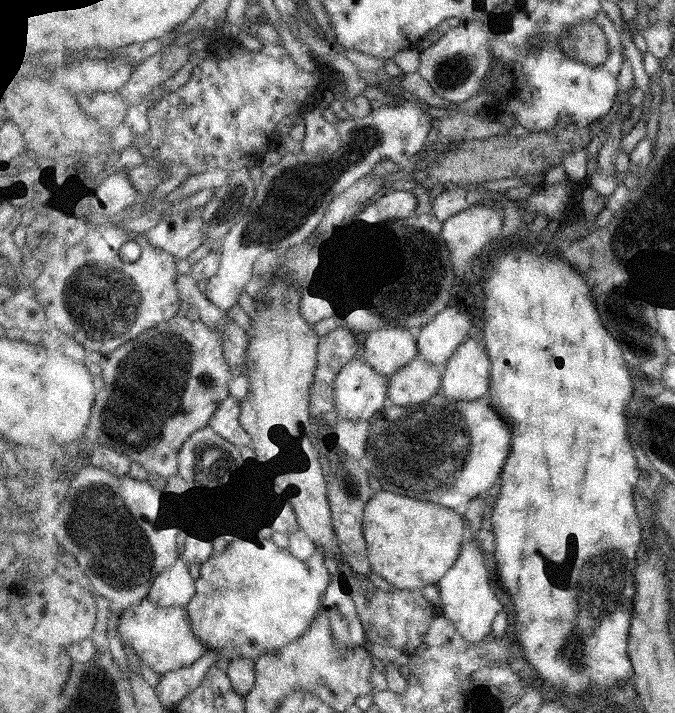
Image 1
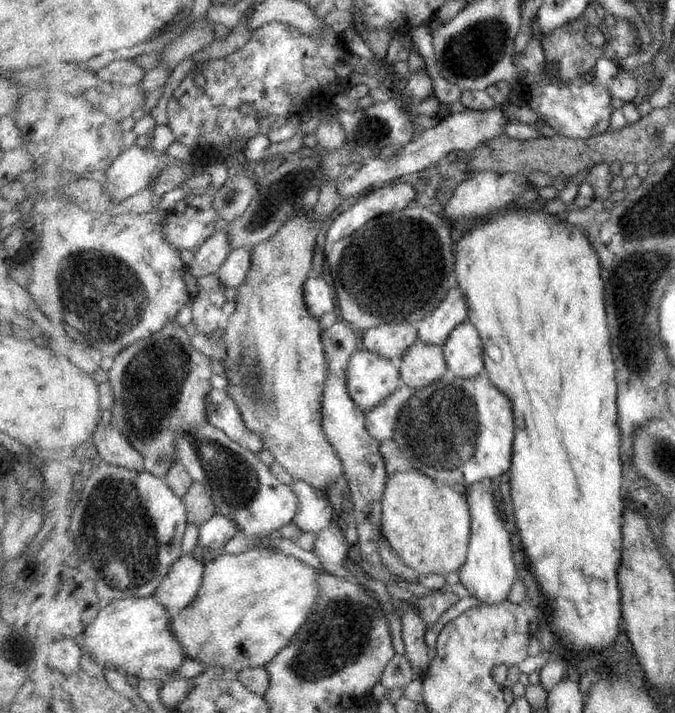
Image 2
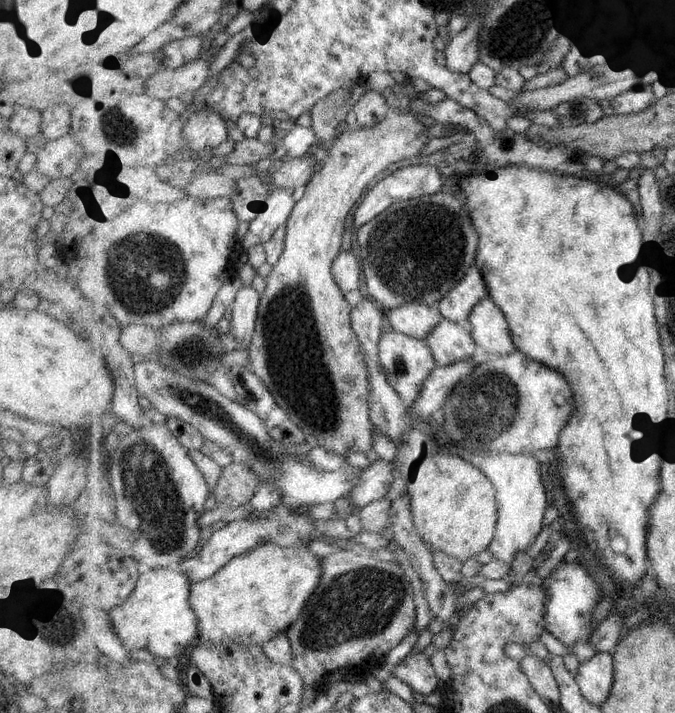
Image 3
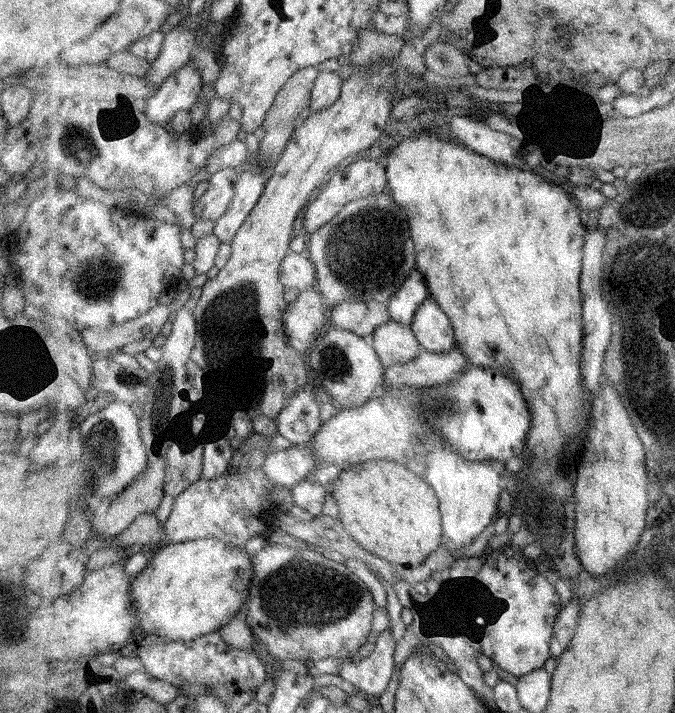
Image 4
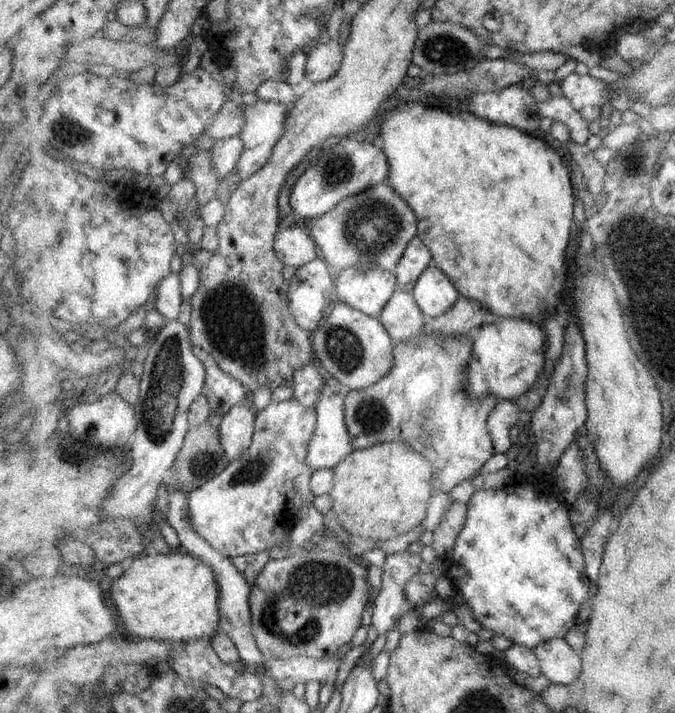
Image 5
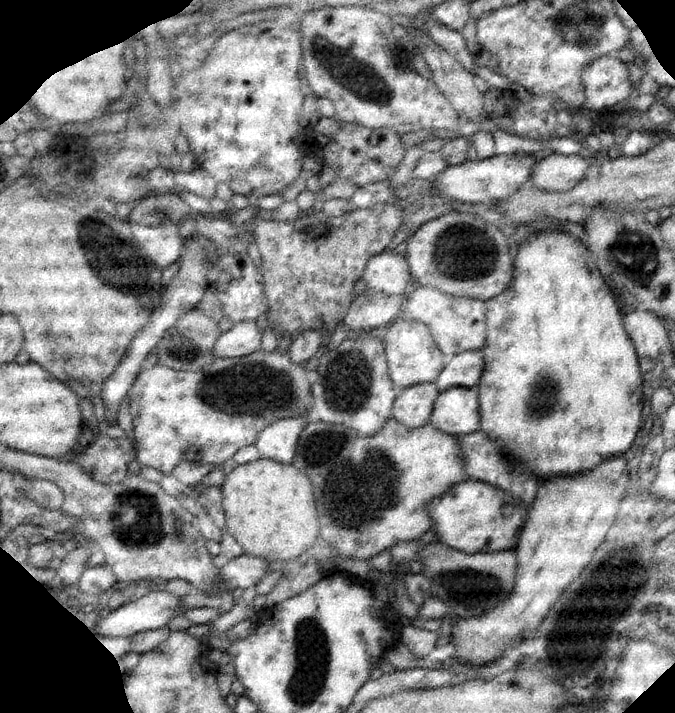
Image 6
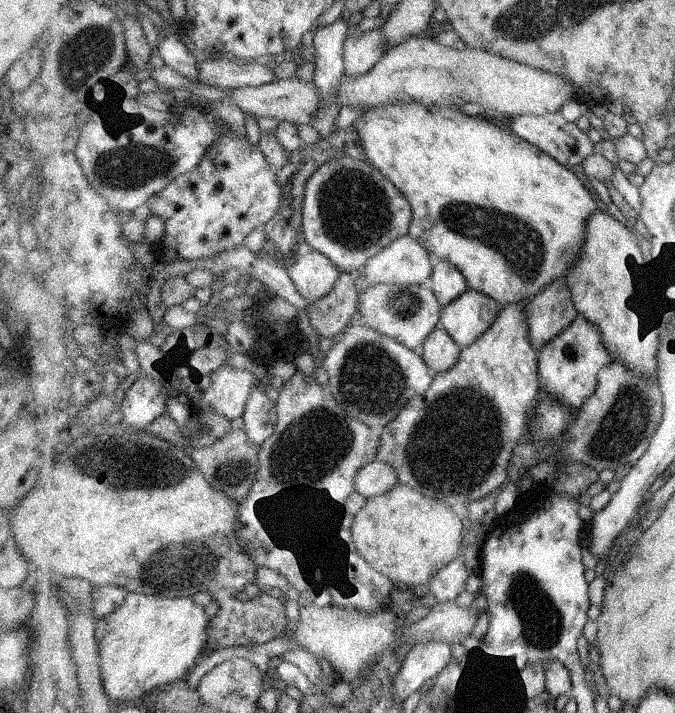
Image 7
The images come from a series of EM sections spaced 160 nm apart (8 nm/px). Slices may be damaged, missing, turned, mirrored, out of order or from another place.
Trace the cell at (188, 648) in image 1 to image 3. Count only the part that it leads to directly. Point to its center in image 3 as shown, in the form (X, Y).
(158, 617)

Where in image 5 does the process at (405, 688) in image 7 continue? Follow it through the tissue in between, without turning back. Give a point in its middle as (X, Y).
(361, 692)

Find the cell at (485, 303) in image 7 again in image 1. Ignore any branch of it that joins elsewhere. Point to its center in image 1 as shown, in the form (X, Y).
(469, 374)

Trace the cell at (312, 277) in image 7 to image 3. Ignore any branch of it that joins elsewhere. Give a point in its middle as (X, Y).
(347, 271)

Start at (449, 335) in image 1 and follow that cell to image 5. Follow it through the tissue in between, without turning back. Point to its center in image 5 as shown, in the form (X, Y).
(417, 259)

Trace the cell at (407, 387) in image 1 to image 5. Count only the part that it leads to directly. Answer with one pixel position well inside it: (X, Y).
(404, 318)

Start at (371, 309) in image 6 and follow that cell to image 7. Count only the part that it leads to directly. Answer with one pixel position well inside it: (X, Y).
(329, 316)

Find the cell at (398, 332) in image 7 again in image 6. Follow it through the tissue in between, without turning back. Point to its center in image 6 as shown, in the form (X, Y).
(414, 358)

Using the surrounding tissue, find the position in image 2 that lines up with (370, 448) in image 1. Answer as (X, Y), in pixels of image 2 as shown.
(389, 433)

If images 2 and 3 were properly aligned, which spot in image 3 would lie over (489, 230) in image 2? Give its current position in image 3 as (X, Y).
(518, 215)

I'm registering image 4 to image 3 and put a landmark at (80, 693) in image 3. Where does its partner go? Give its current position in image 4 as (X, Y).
(31, 691)

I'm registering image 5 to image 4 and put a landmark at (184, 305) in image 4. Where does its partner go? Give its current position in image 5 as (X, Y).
(182, 290)

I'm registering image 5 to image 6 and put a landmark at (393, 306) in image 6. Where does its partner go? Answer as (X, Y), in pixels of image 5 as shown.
(320, 260)

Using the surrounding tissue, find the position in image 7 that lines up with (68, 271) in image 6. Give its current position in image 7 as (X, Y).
(80, 511)

